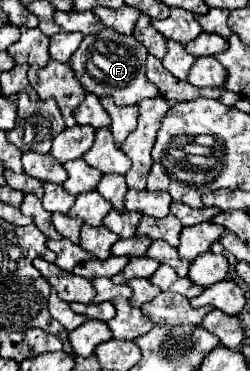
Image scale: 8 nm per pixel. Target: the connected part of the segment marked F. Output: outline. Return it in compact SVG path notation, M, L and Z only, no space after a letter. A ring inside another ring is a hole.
M105 28L101 34L85 36L81 48L77 48L69 62L87 92L97 94L99 98L109 94L113 96L115 104L129 106L139 104L145 98L155 98L159 94L157 86L151 84L145 76L145 58L147 50L139 40L133 36L121 36L113 28Z

